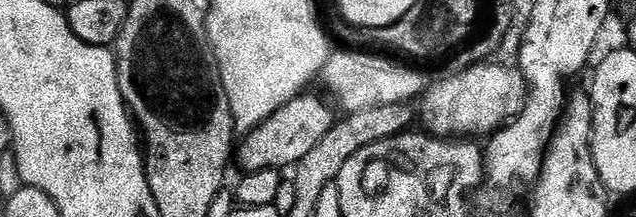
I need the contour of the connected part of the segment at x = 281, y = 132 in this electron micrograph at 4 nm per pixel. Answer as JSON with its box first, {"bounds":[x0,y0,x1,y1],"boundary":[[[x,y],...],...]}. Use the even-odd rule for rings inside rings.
{"bounds":[237,94,337,172],"boundary":[[[311,94],[298,95],[296,99],[289,101],[281,109],[277,109],[277,113],[270,115],[264,123],[242,136],[237,147],[237,163],[239,159],[244,172],[274,167],[294,168],[295,164],[301,161],[301,157],[307,156],[317,145],[317,141],[321,141],[321,137],[325,137],[325,133],[333,129],[337,118],[336,108],[330,102],[329,104],[322,103],[317,96]]]}

